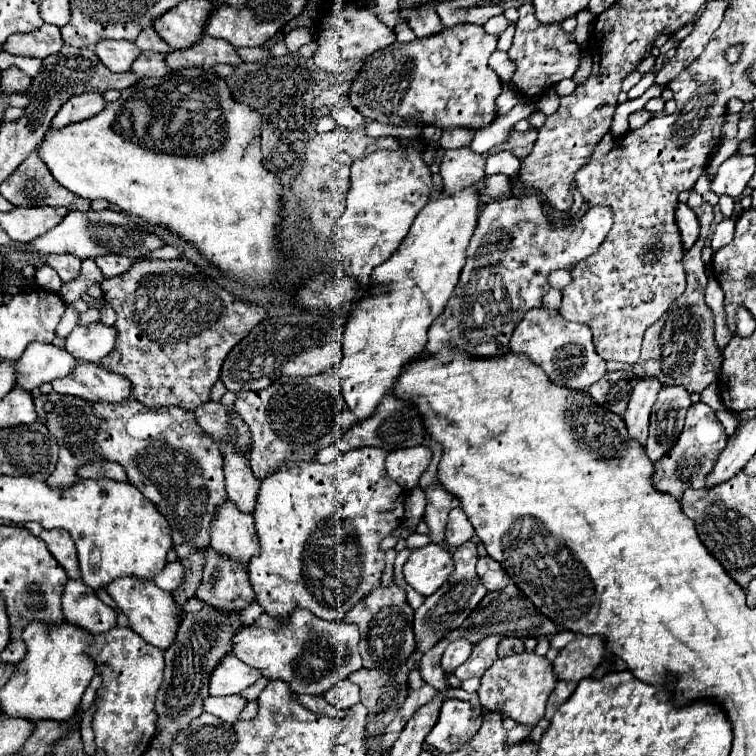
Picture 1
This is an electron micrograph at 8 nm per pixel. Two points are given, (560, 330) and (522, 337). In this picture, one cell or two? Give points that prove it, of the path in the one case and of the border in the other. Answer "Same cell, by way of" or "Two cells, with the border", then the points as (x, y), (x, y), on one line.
Same cell, by way of (552, 336), (540, 336)

